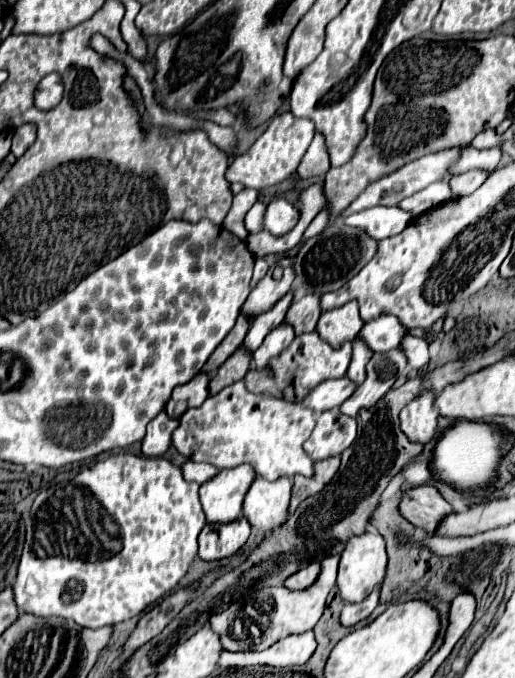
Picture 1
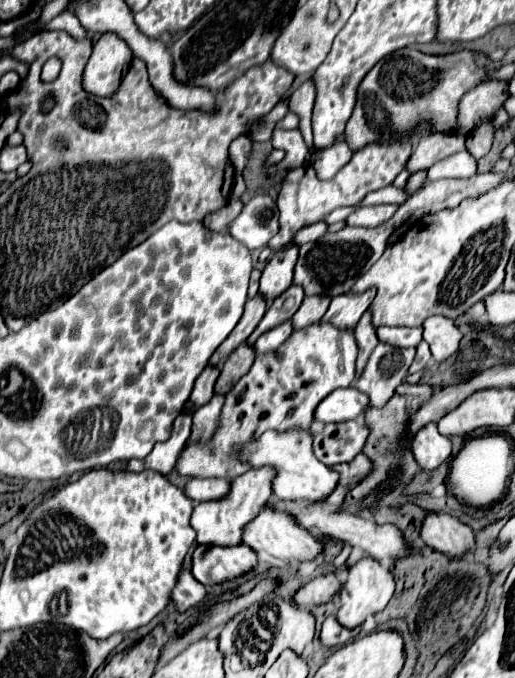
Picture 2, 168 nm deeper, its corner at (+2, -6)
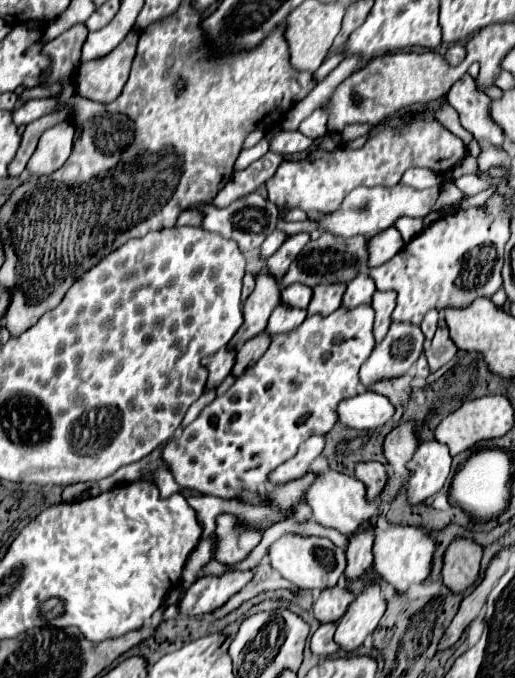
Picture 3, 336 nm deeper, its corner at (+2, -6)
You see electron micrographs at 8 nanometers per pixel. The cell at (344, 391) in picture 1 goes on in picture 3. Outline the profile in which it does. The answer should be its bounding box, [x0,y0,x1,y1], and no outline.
[337,390,395,430]

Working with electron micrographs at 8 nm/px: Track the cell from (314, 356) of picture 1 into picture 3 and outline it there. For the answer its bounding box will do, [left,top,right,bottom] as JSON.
[161,304,375,500]

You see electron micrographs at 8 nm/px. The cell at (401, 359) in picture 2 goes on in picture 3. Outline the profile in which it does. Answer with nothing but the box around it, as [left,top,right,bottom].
[361,322,423,386]

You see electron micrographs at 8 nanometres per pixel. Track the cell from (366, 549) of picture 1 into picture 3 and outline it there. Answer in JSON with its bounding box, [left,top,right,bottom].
[335,586,387,652]

